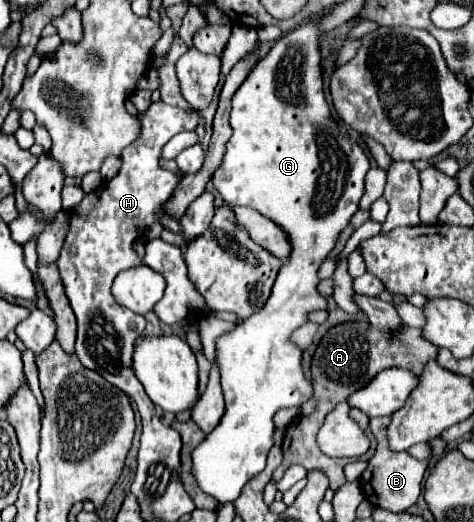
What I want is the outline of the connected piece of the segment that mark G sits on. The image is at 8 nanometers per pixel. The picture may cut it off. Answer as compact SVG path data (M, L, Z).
M312 17L306 25L286 33L272 49L266 57L262 57L256 65L254 65L254 71L248 73L246 81L238 87L238 91L234 93L232 97L232 111L230 111L230 127L232 127L232 137L230 141L226 143L226 153L222 157L222 165L214 171L214 177L212 177L212 187L214 191L220 195L220 199L234 207L234 205L246 205L246 207L252 207L254 211L262 213L264 217L272 219L278 227L282 227L282 231L286 231L286 235L290 237L290 257L288 261L282 265L282 269L278 271L278 277L276 277L276 283L274 283L274 289L272 289L272 295L268 297L266 305L262 311L254 313L252 317L244 319L242 323L236 323L236 327L230 331L230 333L224 333L216 339L216 365L220 369L220 383L222 383L222 389L224 389L224 399L226 399L226 413L220 421L220 425L206 437L206 441L202 441L194 453L192 453L192 473L200 485L200 489L208 495L212 495L220 505L224 503L232 503L238 499L242 487L248 483L248 479L252 479L254 475L258 475L264 467L266 467L266 455L272 447L272 433L274 433L274 423L272 423L272 417L278 409L284 409L284 407L298 407L302 405L304 401L308 401L312 397L312 381L306 379L304 371L302 371L302 349L298 345L294 345L290 341L290 335L294 329L298 329L300 325L304 325L308 321L308 313L312 311L318 311L318 309L326 309L328 307L328 299L324 295L318 293L318 283L320 283L320 277L318 277L318 269L322 265L322 261L328 257L328 253L334 249L336 241L338 241L338 235L340 231L350 223L350 217L358 211L358 201L364 193L364 175L368 173L370 169L370 159L366 155L366 151L350 141L338 127L338 123L332 119L332 113L330 113L330 107L326 103L326 97L324 97L324 87L322 87L322 53L320 53L320 39L322 39L324 31L320 29L320 17Z

